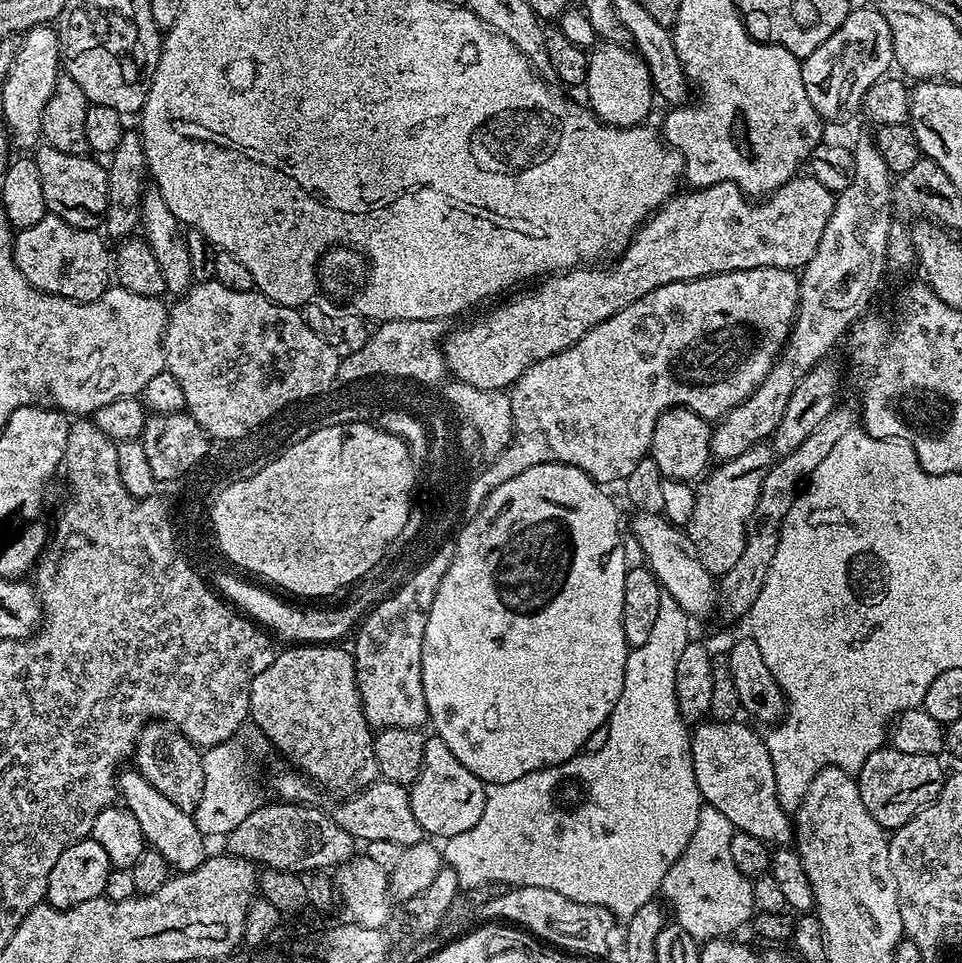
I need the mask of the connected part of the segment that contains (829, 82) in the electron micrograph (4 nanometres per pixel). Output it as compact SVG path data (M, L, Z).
M875 6L853 7L842 26L814 54L803 57L802 82L806 82L806 94L820 117L825 121L848 120L861 111L864 95L889 75L888 67L893 64L892 27L884 15Z

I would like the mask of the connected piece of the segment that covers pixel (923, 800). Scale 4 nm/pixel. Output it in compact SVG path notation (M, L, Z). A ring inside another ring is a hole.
M885 746L874 750L870 758L860 767L858 775L855 777L856 785L860 787L862 802L866 805L866 810L885 830L895 830L901 828L910 818L914 818L928 804L933 804L938 798L938 794L944 788L946 771L939 764L936 756L923 756L922 754L902 754L902 750Z

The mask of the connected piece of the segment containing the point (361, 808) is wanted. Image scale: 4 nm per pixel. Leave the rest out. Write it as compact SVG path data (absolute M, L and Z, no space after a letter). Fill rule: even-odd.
M380 778L369 788L363 788L362 791L341 800L344 801L332 810L333 818L356 842L382 840L407 846L425 839L424 827L414 816L412 798L405 785Z

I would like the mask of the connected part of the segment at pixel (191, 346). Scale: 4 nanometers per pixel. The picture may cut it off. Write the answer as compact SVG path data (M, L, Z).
M207 278L201 282L193 283L192 287L175 301L176 305L168 308L168 325L164 328L164 367L181 384L183 397L185 398L184 407L188 415L202 426L203 431L208 431L219 439L227 436L237 436L251 428L257 421L268 416L274 408L278 408L284 401L296 399L299 396L306 396L310 392L324 388L325 384L331 380L336 368L336 358L333 356L332 349L327 344L321 344L316 336L312 335L310 326L306 326L303 315L297 309L287 308L278 302L274 302L269 296L265 296L259 290L243 292L242 290L230 290L230 286L222 286L215 278Z

